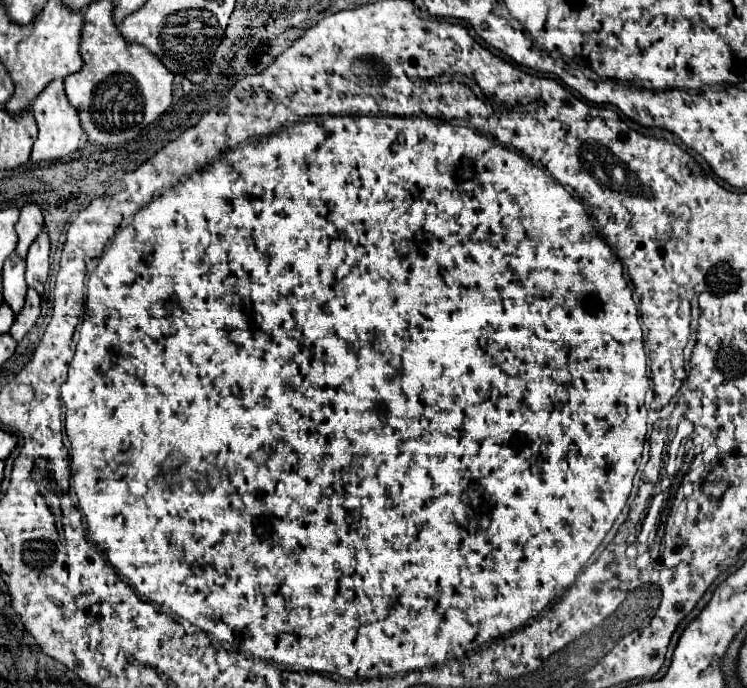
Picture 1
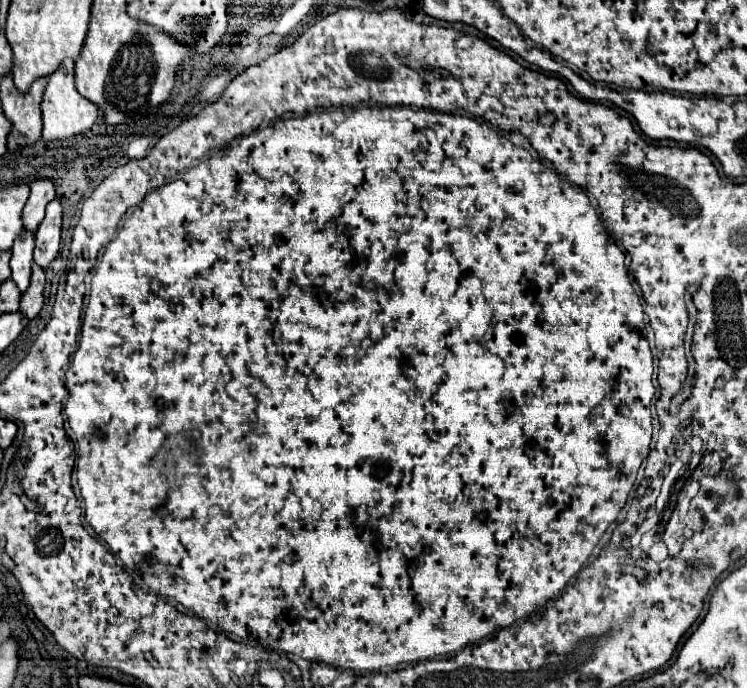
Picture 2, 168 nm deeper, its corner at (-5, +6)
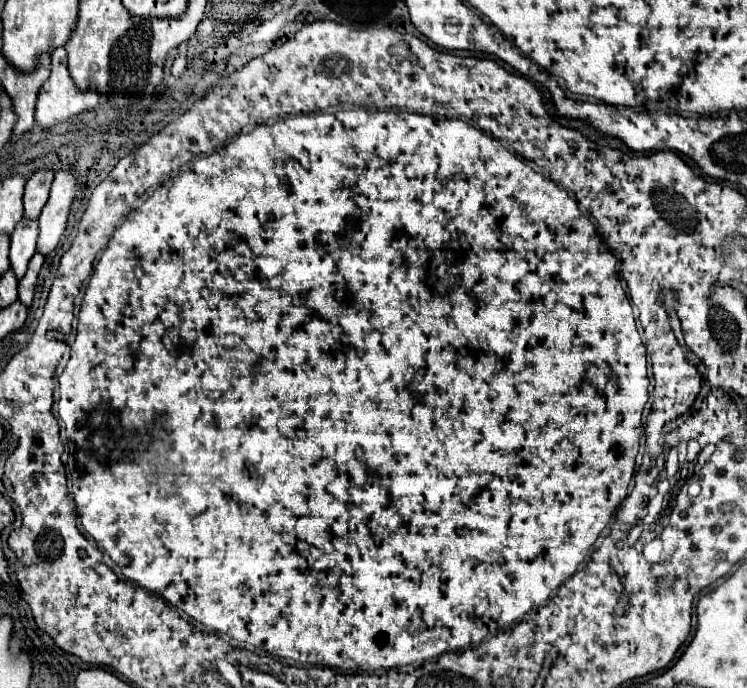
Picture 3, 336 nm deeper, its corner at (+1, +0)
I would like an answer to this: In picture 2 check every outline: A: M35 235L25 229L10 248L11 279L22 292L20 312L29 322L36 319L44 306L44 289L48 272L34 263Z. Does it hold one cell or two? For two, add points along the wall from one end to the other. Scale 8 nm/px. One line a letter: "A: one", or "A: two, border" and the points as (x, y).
A: two, border (34, 263), (31, 266), (29, 284), (24, 293)

